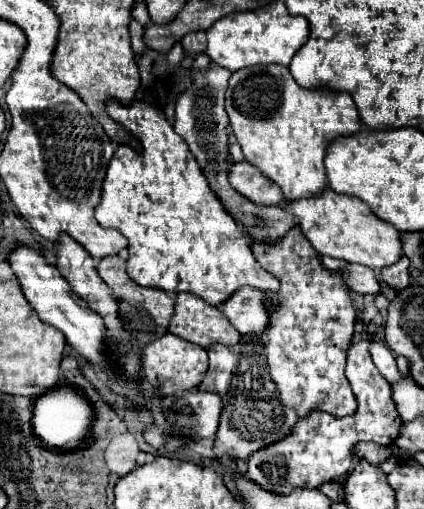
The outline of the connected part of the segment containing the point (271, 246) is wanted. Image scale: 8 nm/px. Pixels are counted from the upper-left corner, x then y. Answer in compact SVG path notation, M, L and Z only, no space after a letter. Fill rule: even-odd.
M294 227L282 243L256 241L252 251L258 263L280 279L278 301L266 303L268 325L262 335L246 335L234 347L212 343L208 347L210 367L204 381L198 385L200 391L216 391L222 395L224 411L216 433L214 453L218 459L230 455L232 459L246 459L254 451L286 437L292 425L312 409L322 409L334 417L346 417L356 411L356 397L350 391L350 383L344 375L346 349L352 341L356 327L356 311L352 307L350 289L342 279L342 271L328 271L320 265L318 253L312 249L300 227Z

